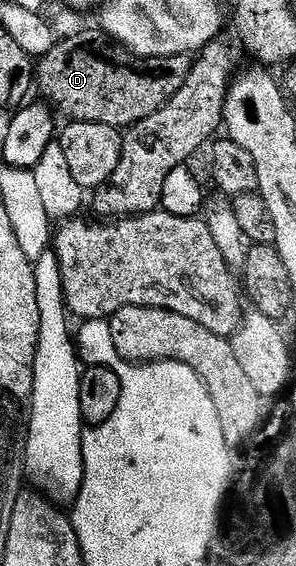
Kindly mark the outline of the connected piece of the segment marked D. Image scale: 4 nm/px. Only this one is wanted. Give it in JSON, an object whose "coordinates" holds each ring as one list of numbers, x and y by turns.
{"coordinates":[[102,30,79,31,76,35,71,35,68,39,60,38,55,47,49,50,49,53,40,58,37,63,37,91,48,99,46,102,60,116,68,115,68,120,76,123,93,121,97,125,109,125,126,129,135,123,140,123,145,117,157,113,168,103,185,85,185,77,189,77,191,72,192,60,186,55,170,55,164,59,140,59,132,58,131,67,123,59,118,59,115,55,110,55,106,51,109,46,109,40]]}

